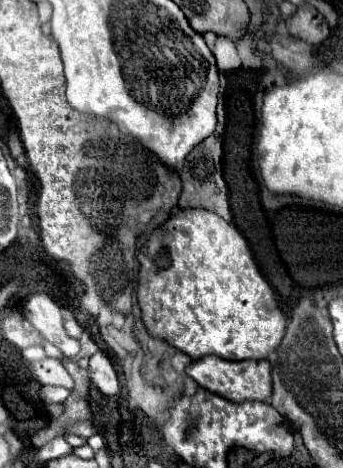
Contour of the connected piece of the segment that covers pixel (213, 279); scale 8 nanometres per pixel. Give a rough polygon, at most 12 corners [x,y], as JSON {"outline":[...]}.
{"outline":[[204,208],[148,236],[136,298],[192,360],[264,360],[286,316]]}

